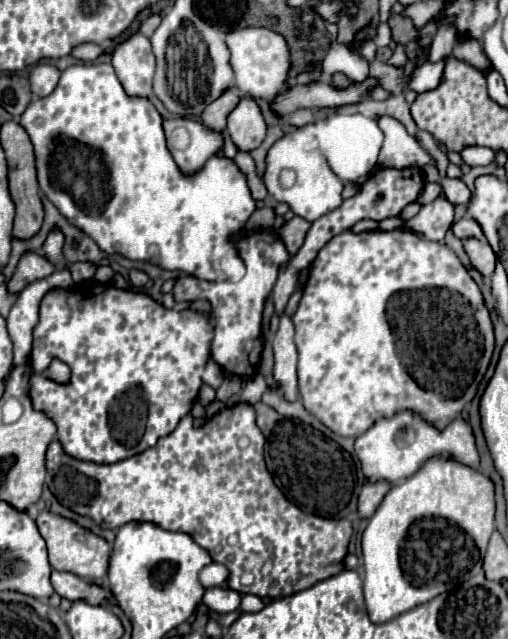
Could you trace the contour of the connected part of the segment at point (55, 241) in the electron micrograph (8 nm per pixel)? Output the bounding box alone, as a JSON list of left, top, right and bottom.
[44,231,64,263]

